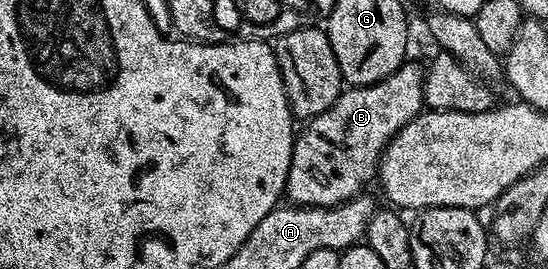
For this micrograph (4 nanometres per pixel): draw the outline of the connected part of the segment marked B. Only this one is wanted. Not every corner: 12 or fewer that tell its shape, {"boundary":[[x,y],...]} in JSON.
{"boundary":[[407,60],[343,89],[297,131],[285,197],[338,206],[375,181],[387,144],[423,113]]}

